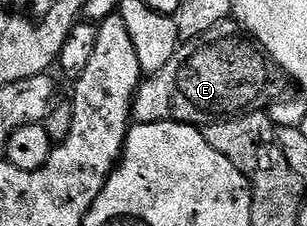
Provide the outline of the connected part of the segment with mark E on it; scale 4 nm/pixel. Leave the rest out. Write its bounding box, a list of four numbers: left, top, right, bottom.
[132,18,287,126]

